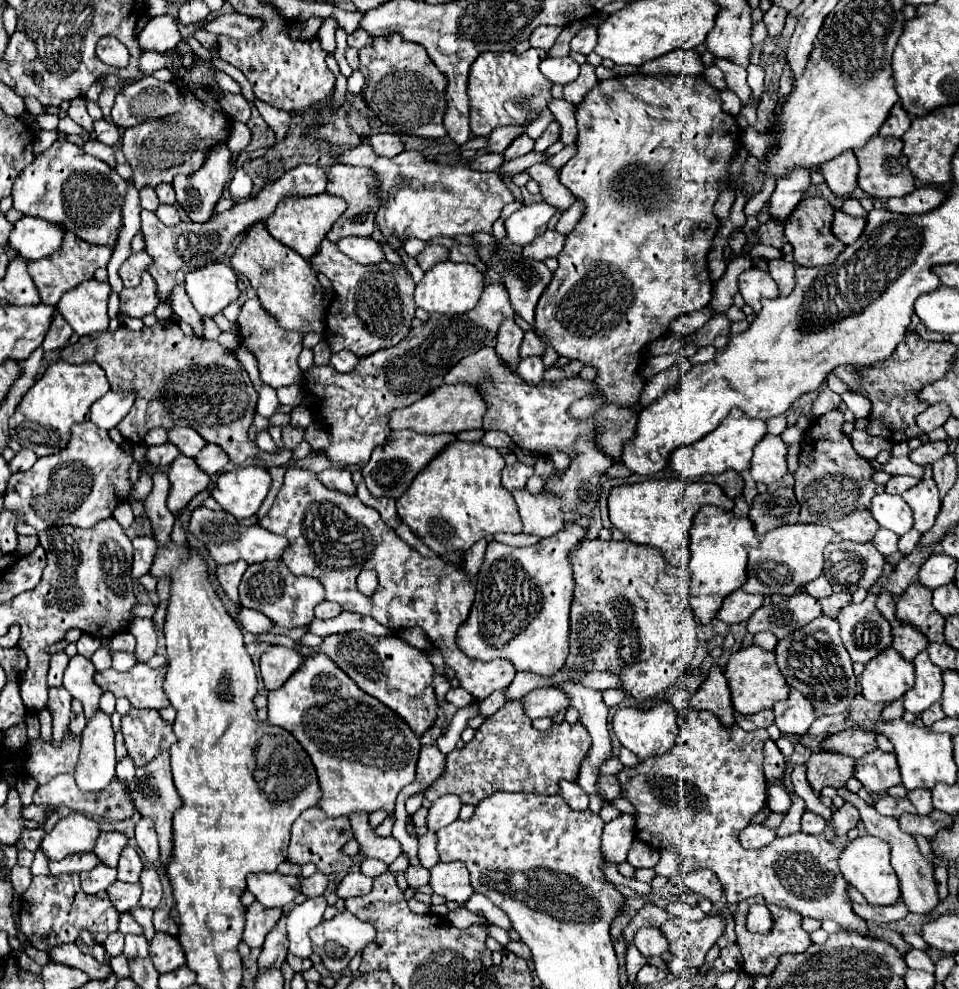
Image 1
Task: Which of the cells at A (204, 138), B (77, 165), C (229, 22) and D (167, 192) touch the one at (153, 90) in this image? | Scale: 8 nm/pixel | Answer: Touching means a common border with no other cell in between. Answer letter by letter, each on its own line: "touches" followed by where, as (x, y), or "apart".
A: touches (165, 115)
B: apart
C: apart
D: apart

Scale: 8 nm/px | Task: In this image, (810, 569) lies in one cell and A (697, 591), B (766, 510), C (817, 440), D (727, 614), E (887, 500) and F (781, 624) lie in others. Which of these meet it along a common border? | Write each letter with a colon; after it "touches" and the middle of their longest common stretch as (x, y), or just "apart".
A: touches (747, 561)
B: touches (780, 525)
C: touches (821, 524)
D: touches (753, 593)
E: apart
F: touches (795, 593)

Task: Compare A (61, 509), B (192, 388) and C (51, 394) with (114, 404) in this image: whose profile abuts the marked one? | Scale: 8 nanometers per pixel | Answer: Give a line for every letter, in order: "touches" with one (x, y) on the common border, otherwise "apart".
A: touches (98, 426)
B: touches (132, 406)
C: touches (95, 401)

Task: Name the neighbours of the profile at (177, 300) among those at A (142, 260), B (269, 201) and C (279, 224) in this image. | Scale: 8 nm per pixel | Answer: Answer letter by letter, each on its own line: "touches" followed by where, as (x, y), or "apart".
A: apart
B: touches (172, 292)
C: apart

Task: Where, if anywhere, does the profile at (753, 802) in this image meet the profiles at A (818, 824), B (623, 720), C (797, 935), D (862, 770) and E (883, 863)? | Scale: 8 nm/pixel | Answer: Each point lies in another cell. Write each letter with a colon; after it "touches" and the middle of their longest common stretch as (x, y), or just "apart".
A: touches (810, 834)
B: touches (668, 748)
C: touches (791, 909)
D: apart
E: touches (840, 868)

